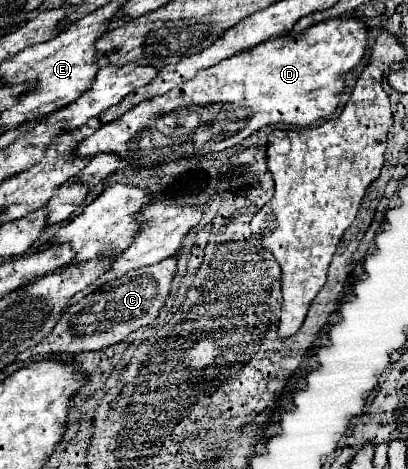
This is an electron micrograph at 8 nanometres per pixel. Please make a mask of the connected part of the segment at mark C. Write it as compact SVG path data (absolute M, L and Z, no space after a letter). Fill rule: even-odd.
M170 256L154 266L144 266L138 270L132 270L124 274L122 278L116 278L112 282L102 284L88 296L84 296L80 302L70 306L60 322L54 326L52 334L36 344L34 348L22 352L18 358L34 358L42 354L60 354L60 352L70 352L70 354L80 354L80 352L90 352L90 350L102 350L112 344L122 342L130 332L150 326L156 316L160 314L162 306L166 304L166 298L170 296L172 290L172 278L178 270L178 256ZM104 298L112 298L112 310L108 304L104 304Z

